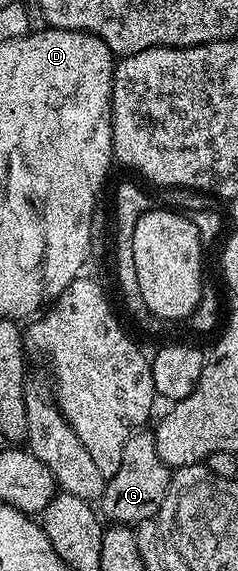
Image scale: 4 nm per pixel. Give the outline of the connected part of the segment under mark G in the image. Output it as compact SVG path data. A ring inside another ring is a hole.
M135 430L128 437L128 445L124 445L120 469L116 469L116 473L107 478L100 500L101 518L114 525L137 525L155 518L168 493L171 474L171 468L164 461L160 461L160 453L156 453L153 430Z

